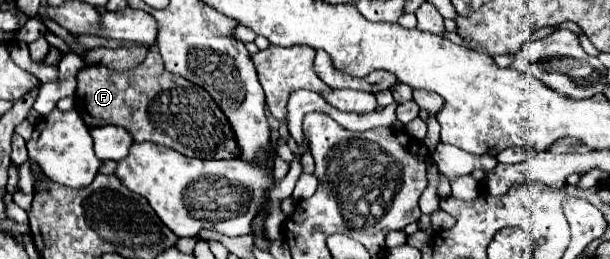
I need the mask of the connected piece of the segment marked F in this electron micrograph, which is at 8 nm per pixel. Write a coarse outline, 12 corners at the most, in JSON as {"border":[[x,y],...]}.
{"border":[[157,46],[135,70],[85,66],[75,110],[193,158],[233,160],[235,136]]}

